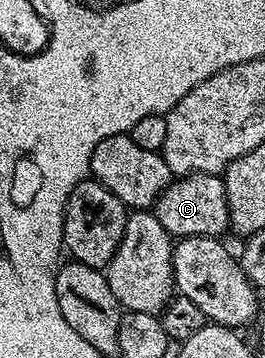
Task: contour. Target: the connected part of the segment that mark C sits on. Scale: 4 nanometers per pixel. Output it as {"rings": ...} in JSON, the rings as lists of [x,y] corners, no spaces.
{"rings":[[[191,172],[188,176],[173,179],[154,203],[154,217],[170,232],[171,237],[213,236],[225,237],[231,227],[230,207],[226,197],[226,182],[221,175],[213,172]]]}

